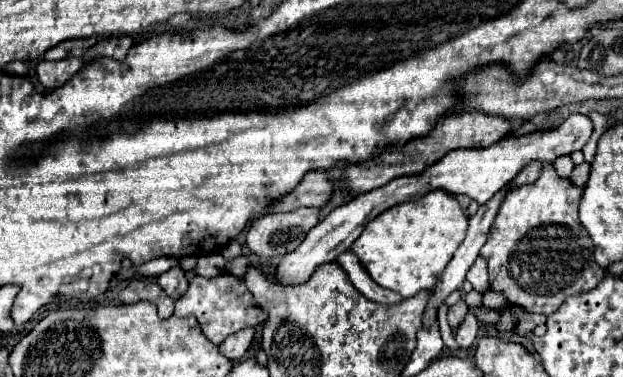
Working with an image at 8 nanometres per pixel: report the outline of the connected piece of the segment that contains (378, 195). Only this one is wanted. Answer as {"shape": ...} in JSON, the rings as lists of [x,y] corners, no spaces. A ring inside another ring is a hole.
{"shape":[[[571,114],[561,126],[557,126],[553,130],[533,132],[527,136],[507,136],[507,138],[503,138],[503,140],[487,146],[487,148],[453,150],[451,154],[447,154],[443,160],[435,162],[433,166],[429,166],[421,174],[401,176],[401,178],[395,178],[393,182],[389,182],[377,190],[359,194],[351,202],[335,208],[323,222],[319,222],[319,226],[315,226],[315,230],[309,230],[307,238],[299,246],[299,250],[281,258],[281,262],[275,266],[275,280],[279,284],[303,284],[303,282],[307,282],[317,266],[327,264],[327,262],[335,262],[335,258],[343,250],[349,250],[349,246],[359,238],[359,234],[363,232],[367,222],[377,218],[381,212],[385,212],[397,204],[403,204],[403,202],[417,200],[431,190],[443,190],[443,192],[453,194],[453,196],[455,194],[467,194],[471,200],[475,200],[479,206],[483,206],[499,190],[509,186],[509,182],[515,178],[515,174],[525,164],[529,164],[533,160],[553,164],[559,156],[567,156],[575,150],[581,150],[587,144],[587,140],[590,139],[591,132],[593,132],[593,124],[587,116]]]}

